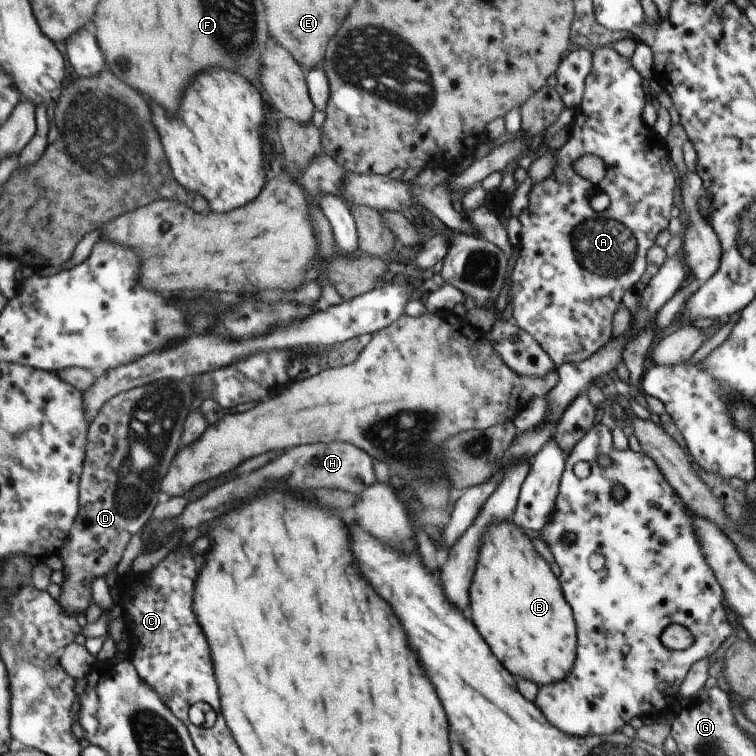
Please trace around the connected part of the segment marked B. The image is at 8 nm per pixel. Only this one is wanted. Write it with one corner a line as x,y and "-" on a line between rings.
511,519
489,523
480,534
477,564
469,586
469,610
471,622
479,626
479,634
487,638
487,646
499,654
499,662
511,670
511,674
531,680
537,686
562,681
570,672
575,660
577,641
576,624
570,606
561,594
562,587
551,574
549,564
535,552
531,540
521,532
521,527

